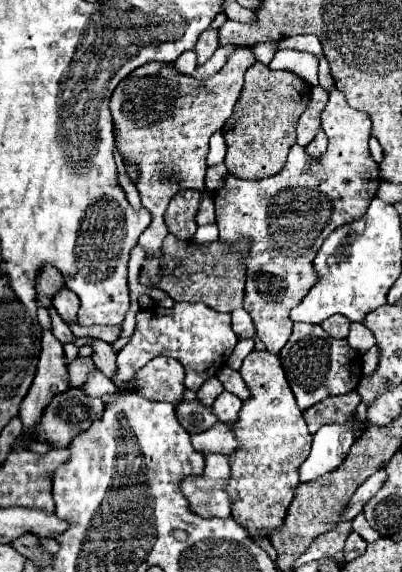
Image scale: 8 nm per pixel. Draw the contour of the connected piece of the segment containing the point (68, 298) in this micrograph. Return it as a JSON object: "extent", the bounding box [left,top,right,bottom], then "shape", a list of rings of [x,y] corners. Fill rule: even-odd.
{"extent":[55,287,79,325],"shape":[[[63,287],[63,293],[59,293],[59,297],[55,297],[55,311],[59,313],[59,317],[67,323],[67,325],[71,325],[71,323],[77,323],[77,311],[79,311],[79,297],[71,291],[71,289],[67,289],[67,287]]]}

